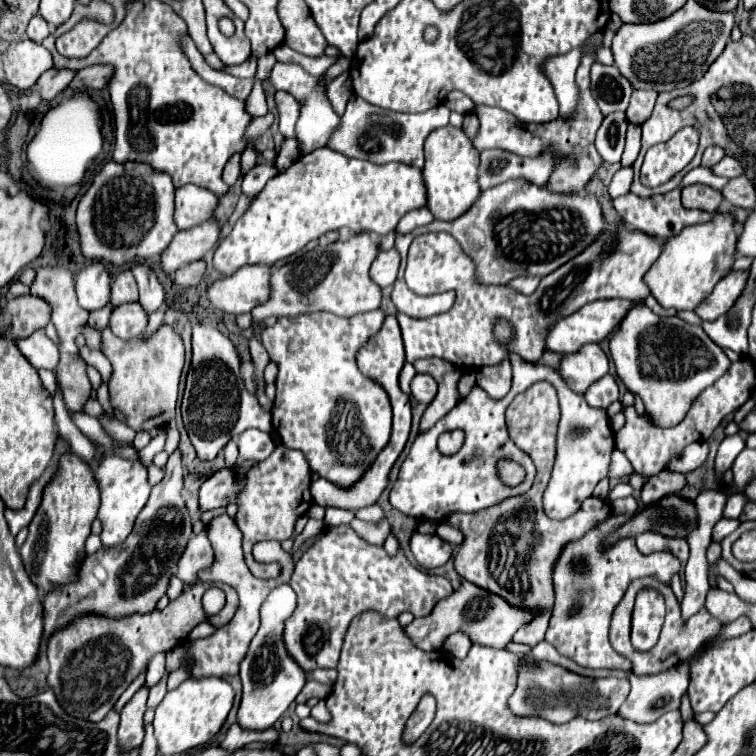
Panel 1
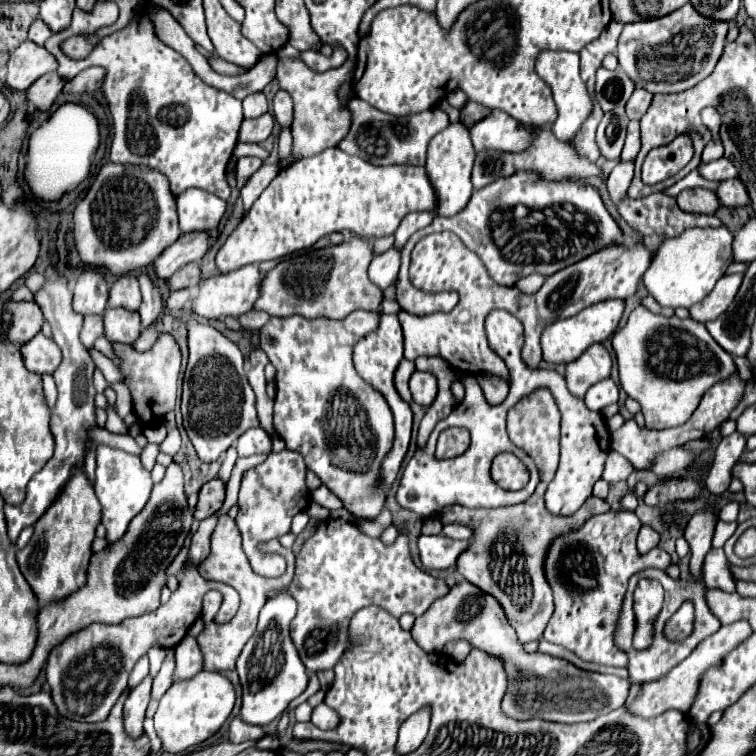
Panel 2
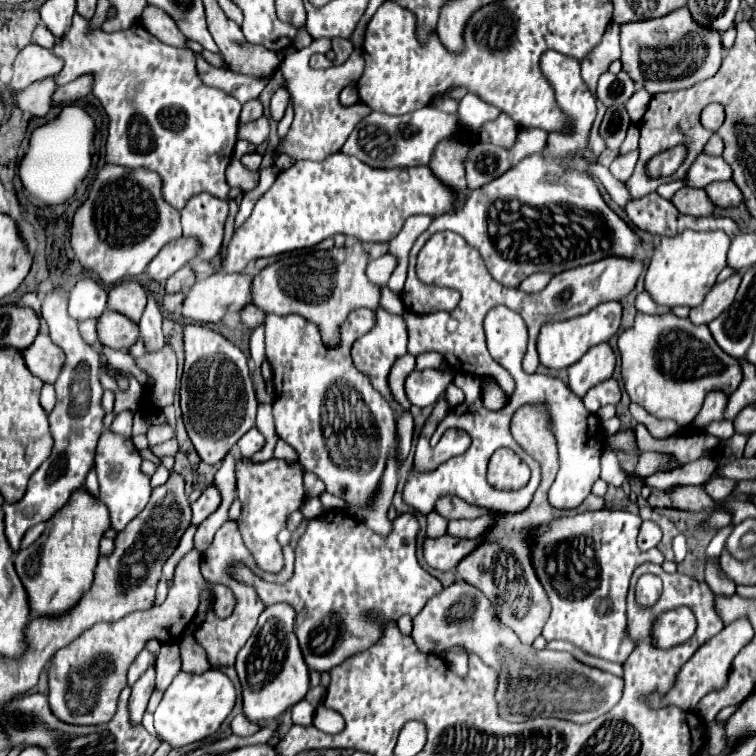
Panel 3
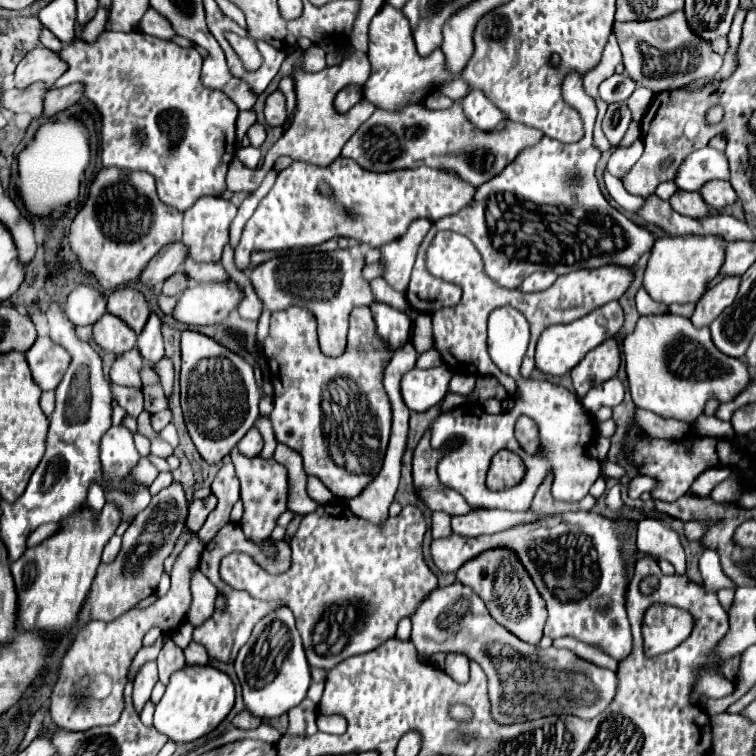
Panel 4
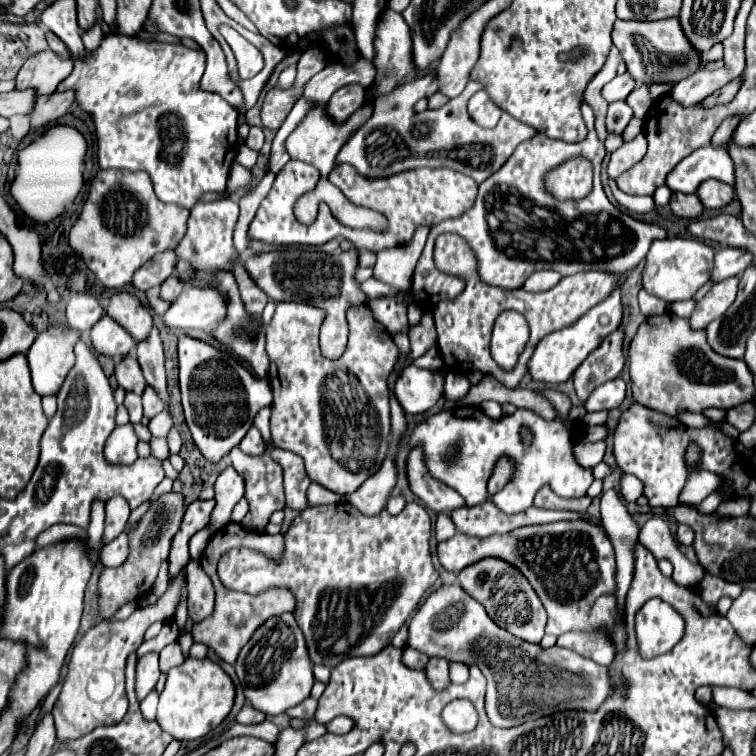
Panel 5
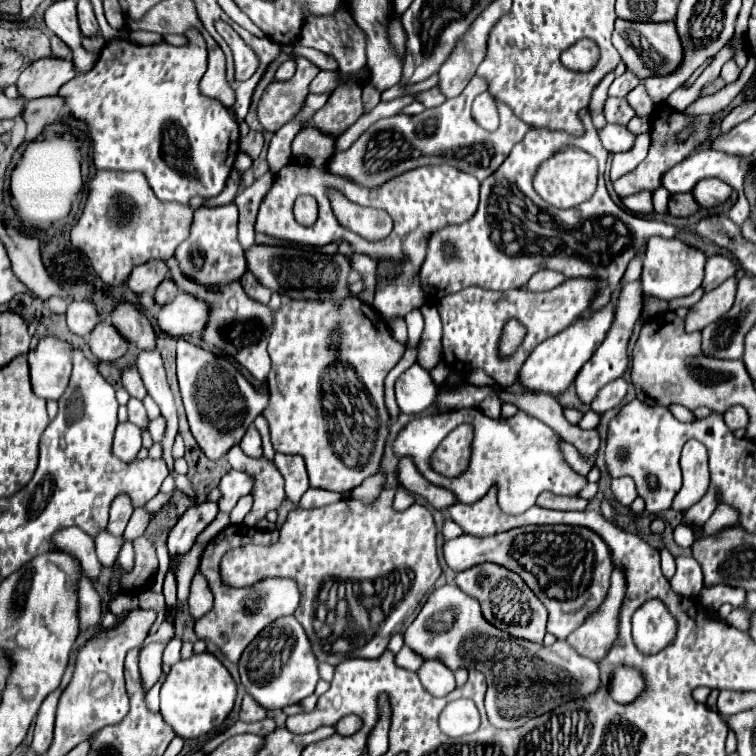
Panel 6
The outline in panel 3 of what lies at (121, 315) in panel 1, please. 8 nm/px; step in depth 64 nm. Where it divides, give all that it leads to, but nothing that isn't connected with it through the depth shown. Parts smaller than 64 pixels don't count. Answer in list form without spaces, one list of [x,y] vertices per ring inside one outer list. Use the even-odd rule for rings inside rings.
[[[106,310],[98,320],[98,338],[110,348],[128,350],[138,340],[138,324],[132,324],[132,320],[120,316],[120,312]]]

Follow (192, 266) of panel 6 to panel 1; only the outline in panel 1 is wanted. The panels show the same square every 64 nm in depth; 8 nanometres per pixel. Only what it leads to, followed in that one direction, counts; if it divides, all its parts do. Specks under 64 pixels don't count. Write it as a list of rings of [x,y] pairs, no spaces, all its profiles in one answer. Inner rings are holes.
[[[194,184],[176,188],[176,210],[174,210],[176,226],[184,230],[208,220],[214,214],[216,202],[218,196],[208,192],[206,188]]]

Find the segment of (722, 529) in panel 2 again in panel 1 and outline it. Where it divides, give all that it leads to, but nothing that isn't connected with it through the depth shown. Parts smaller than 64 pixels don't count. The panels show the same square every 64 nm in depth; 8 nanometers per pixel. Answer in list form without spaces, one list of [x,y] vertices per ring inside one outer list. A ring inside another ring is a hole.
[[[720,518],[712,530],[712,538],[716,542],[720,542],[724,536],[728,536],[730,532],[734,532],[736,528],[740,526],[740,520],[738,518]]]

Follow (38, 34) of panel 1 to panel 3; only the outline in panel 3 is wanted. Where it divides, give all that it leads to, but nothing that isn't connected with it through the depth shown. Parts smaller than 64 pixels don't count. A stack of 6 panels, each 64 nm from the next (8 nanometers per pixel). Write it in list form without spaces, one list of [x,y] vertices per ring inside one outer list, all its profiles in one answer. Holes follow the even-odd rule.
[[[38,24],[32,32],[32,40],[38,44],[38,46],[44,46],[44,48],[52,48],[56,44],[56,38],[52,36],[52,32],[48,32],[48,28],[44,24]]]

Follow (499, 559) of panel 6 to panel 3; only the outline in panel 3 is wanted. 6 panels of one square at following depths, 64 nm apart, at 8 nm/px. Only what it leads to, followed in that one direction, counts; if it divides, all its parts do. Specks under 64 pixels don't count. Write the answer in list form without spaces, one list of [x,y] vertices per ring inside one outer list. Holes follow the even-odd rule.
[[[600,510],[600,512],[584,512],[572,518],[560,518],[548,526],[538,528],[534,546],[534,568],[552,604],[552,614],[542,632],[542,636],[548,642],[566,640],[582,648],[590,656],[624,664],[624,660],[634,650],[634,642],[626,634],[626,592],[630,576],[634,568],[638,568],[640,564],[664,562],[664,554],[658,548],[652,548],[648,552],[638,550],[636,536],[640,524],[642,524],[640,516],[628,510]],[[444,534],[440,538],[426,538],[424,540],[424,558],[426,562],[440,570],[440,572],[448,572],[452,570],[464,556],[468,556],[476,544],[480,540],[462,540],[462,538],[454,538],[450,534]]]

